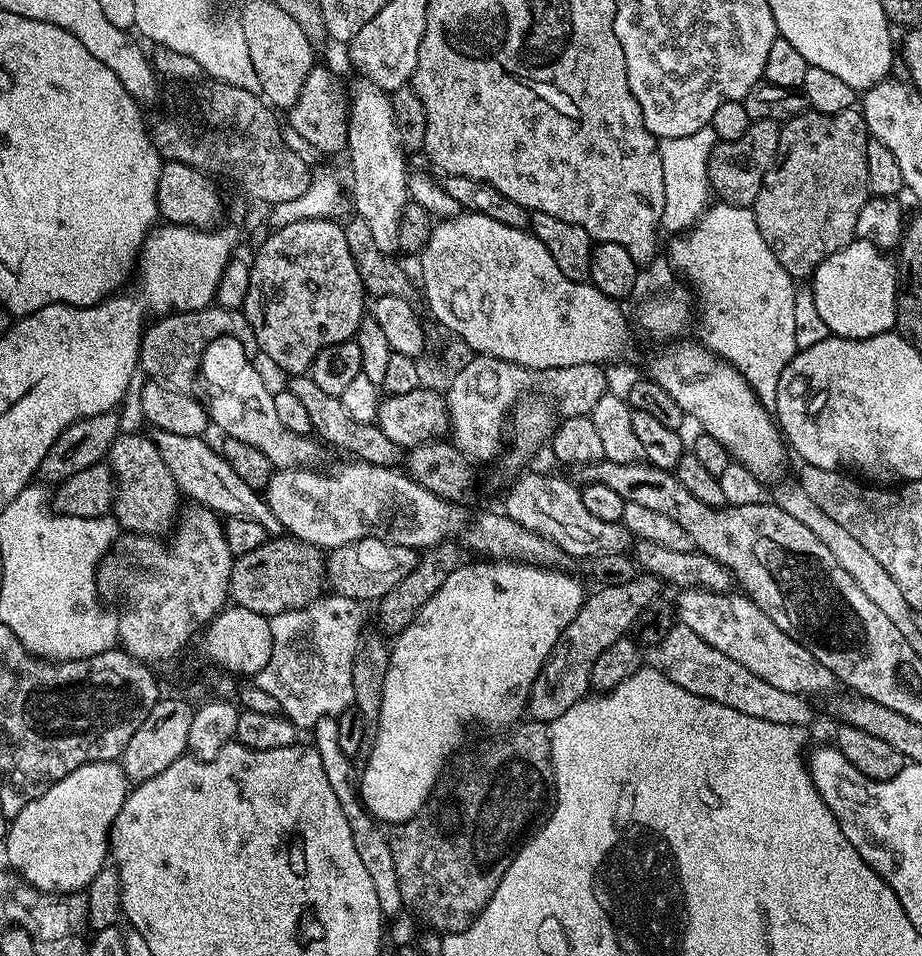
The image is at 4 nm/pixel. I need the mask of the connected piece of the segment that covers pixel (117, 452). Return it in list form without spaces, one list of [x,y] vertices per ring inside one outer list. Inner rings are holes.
[[[120,434],[111,447],[110,467],[116,482],[116,498],[112,502],[111,515],[117,525],[128,532],[138,532],[141,536],[163,537],[163,532],[173,527],[181,511],[182,493],[174,482],[174,474],[170,474],[170,466],[162,462],[158,446],[147,435]]]

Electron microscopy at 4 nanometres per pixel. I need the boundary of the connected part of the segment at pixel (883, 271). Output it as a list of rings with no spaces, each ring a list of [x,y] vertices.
[[[855,239],[816,267],[810,291],[829,333],[839,339],[865,340],[895,329],[899,275],[895,261],[887,256],[869,240]]]

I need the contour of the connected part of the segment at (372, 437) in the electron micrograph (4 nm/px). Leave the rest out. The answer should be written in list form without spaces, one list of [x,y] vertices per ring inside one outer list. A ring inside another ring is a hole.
[[[296,374],[286,384],[287,391],[294,394],[296,398],[301,399],[302,406],[309,412],[310,422],[313,433],[325,444],[332,444],[334,447],[344,450],[354,456],[357,461],[374,466],[386,466],[387,468],[396,468],[399,460],[402,460],[402,449],[386,434],[382,434],[379,424],[363,424],[350,418],[346,413],[345,407],[341,405],[339,397],[327,394],[315,385],[311,375]]]

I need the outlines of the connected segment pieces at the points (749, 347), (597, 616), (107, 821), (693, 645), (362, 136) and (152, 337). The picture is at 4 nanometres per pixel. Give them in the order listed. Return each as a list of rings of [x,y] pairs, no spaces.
[[[713,203],[687,232],[673,235],[671,240],[668,256],[689,280],[687,283],[698,301],[698,324],[700,320],[704,347],[735,366],[765,406],[775,405],[778,378],[782,378],[782,370],[786,370],[798,351],[798,288],[792,285],[794,277],[774,258],[774,250],[766,246],[751,208]]]
[[[640,572],[619,586],[599,587],[585,599],[578,614],[558,638],[555,648],[545,664],[542,673],[544,681],[536,680],[528,695],[527,715],[540,723],[551,724],[562,716],[591,691],[594,663],[607,647],[612,646],[618,638],[627,635],[646,606],[661,597],[664,590],[663,581],[657,575]]]
[[[110,760],[78,766],[78,770],[54,782],[54,786],[46,790],[46,794],[34,798],[34,802],[30,802],[26,810],[11,817],[8,841],[4,844],[8,851],[7,867],[39,893],[78,892],[87,889],[92,879],[106,867],[110,856],[112,823],[118,818],[118,810],[122,810],[124,799],[130,791],[127,783],[116,784],[116,772],[118,776],[117,765]]]
[[[679,622],[673,623],[666,638],[662,638],[658,652],[660,652],[660,661],[658,661],[660,671],[690,694],[698,694],[722,706],[730,706],[730,710],[738,710],[742,714],[750,714],[766,722],[808,726],[812,720],[812,708],[804,701],[807,699],[803,695],[778,690],[778,686],[770,686],[770,682],[762,682],[758,674],[753,674],[750,670],[746,670],[746,666],[734,662],[734,658],[726,658],[722,650],[714,650],[710,642],[698,638],[698,634],[690,630],[690,626]]]
[[[356,78],[350,84],[348,105],[348,156],[354,174],[353,209],[355,215],[374,233],[378,250],[388,257],[400,252],[400,223],[404,207],[410,203],[408,195],[409,169],[404,169],[406,153],[398,138],[394,122],[392,98],[374,82]]]
[[[209,306],[197,312],[174,312],[161,315],[152,325],[143,329],[140,338],[141,373],[148,375],[149,381],[163,384],[166,388],[175,388],[178,392],[187,393],[200,375],[200,359],[211,340],[220,336],[232,336],[244,344],[245,350],[252,354],[257,351],[254,330],[248,325],[243,311],[231,312],[228,308]]]

